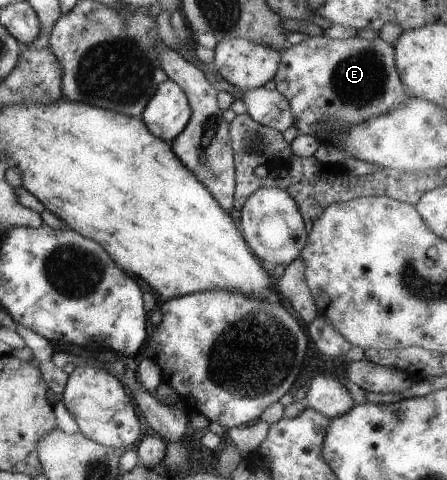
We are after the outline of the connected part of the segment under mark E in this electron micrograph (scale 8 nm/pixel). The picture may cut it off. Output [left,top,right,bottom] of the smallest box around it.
[273,35,409,135]

